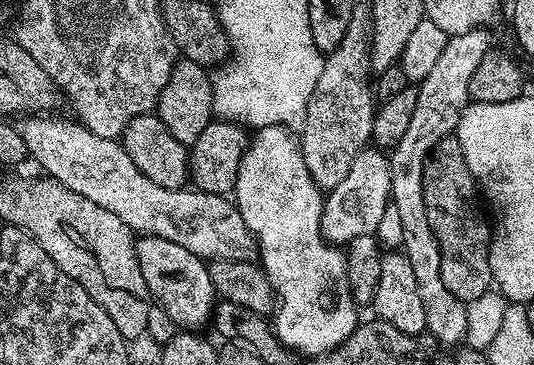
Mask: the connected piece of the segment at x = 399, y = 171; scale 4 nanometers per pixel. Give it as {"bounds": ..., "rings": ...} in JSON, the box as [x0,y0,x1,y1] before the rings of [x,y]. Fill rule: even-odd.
{"bounds":[388,27,492,347],"rings":[[[486,27],[468,29],[464,33],[453,34],[447,40],[440,59],[436,59],[432,71],[428,71],[428,75],[417,86],[416,111],[409,126],[404,130],[404,135],[400,135],[400,143],[396,143],[388,153],[390,199],[396,205],[403,231],[400,249],[406,254],[408,263],[412,263],[412,272],[416,275],[416,288],[420,291],[420,299],[424,303],[426,333],[442,347],[458,347],[463,344],[468,327],[467,302],[456,299],[456,295],[448,291],[444,279],[440,279],[440,247],[436,243],[432,223],[428,223],[428,211],[424,203],[426,170],[431,160],[430,152],[449,133],[451,136],[457,130],[460,115],[470,101],[468,85],[472,75],[484,59],[485,53],[492,49],[490,31]]]}

